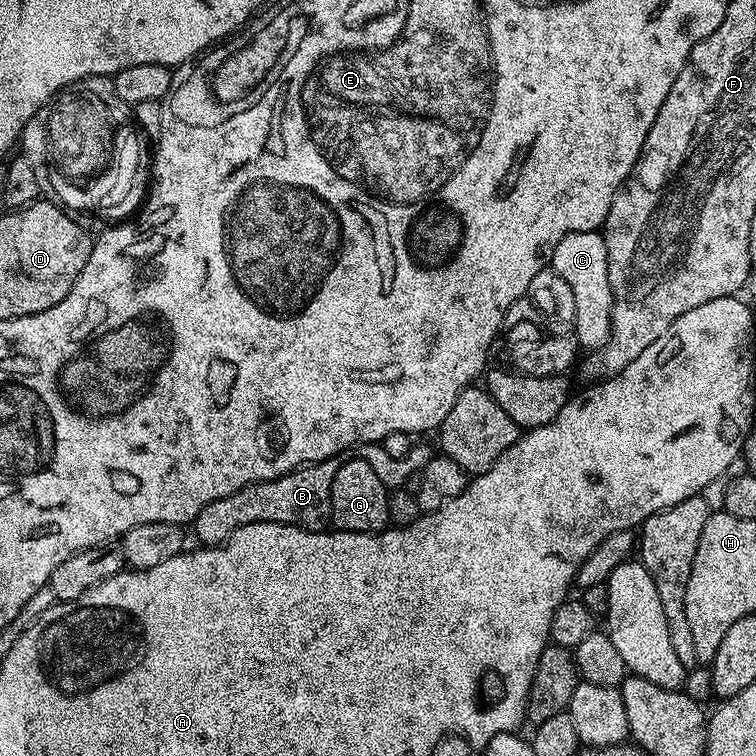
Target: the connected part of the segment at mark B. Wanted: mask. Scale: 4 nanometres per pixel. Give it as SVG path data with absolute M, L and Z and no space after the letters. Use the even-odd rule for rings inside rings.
M343 455L331 456L329 460L305 464L295 472L288 472L276 480L260 480L257 484L248 484L226 498L210 502L199 512L194 521L196 536L200 539L197 541L204 546L222 544L235 528L258 522L296 524L299 528L309 528L311 532L327 529L332 514L334 474L338 474L344 462Z

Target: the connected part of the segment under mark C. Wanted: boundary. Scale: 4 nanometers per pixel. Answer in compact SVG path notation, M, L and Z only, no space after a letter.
M599 231L566 234L562 242L558 242L550 266L555 272L562 274L562 278L566 278L566 283L570 285L570 290L574 294L574 310L576 311L574 334L579 345L590 346L589 348L603 345L608 338L612 316L612 287L603 235Z

